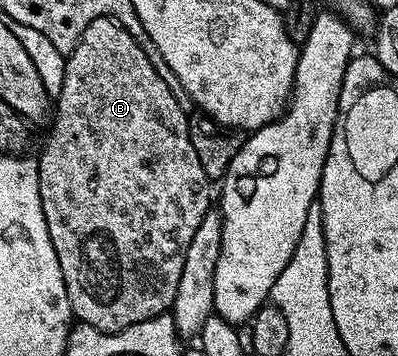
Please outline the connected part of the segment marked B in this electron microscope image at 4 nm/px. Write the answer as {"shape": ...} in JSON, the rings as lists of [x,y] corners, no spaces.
{"shape":[[[98,18],[93,20],[93,24],[89,24],[89,28],[85,28],[85,32],[81,36],[81,40],[77,44],[77,48],[73,48],[71,54],[66,55],[65,61],[65,80],[61,92],[57,96],[59,107],[54,107],[53,118],[55,114],[55,123],[51,126],[51,135],[47,138],[47,143],[43,146],[43,151],[37,154],[39,164],[39,191],[41,192],[41,208],[45,212],[45,224],[49,228],[49,240],[53,240],[53,248],[57,252],[57,260],[61,264],[61,276],[65,276],[65,288],[69,292],[69,304],[71,305],[72,315],[82,325],[97,328],[103,334],[116,334],[125,328],[129,328],[133,324],[150,323],[150,318],[155,318],[158,314],[166,315],[170,311],[173,300],[177,296],[177,284],[181,284],[181,268],[185,268],[185,252],[189,252],[189,240],[193,240],[193,232],[197,232],[201,220],[205,220],[207,211],[212,209],[213,194],[211,198],[212,179],[205,176],[205,168],[201,168],[201,160],[197,160],[197,152],[193,148],[193,144],[189,140],[189,128],[187,127],[188,111],[181,108],[181,104],[177,104],[173,92],[169,92],[169,84],[165,84],[165,80],[161,80],[161,76],[157,76],[157,68],[153,68],[153,64],[149,60],[149,56],[145,56],[145,52],[141,48],[141,44],[137,44],[137,40],[133,40],[133,36],[124,26],[120,26],[114,18]]]}

